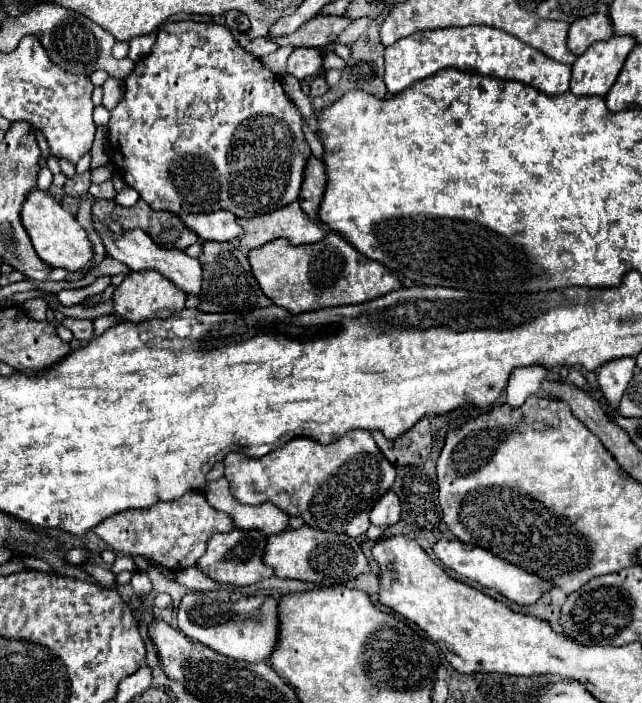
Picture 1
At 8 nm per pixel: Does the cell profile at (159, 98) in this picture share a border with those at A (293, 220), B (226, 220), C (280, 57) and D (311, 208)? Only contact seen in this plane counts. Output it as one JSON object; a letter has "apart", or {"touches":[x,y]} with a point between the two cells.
{"A":{"touches":[268,212]},"B":{"touches":[212,211]},"C":{"touches":[268,68]},"D":{"touches":[302,177]}}

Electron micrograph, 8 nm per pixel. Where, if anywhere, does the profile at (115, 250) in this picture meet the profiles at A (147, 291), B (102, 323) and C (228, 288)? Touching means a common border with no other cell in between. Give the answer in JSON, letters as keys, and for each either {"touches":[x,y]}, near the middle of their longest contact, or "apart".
{"A":{"touches":[165,278]},"B":"apart","C":{"touches":[201,274]}}

